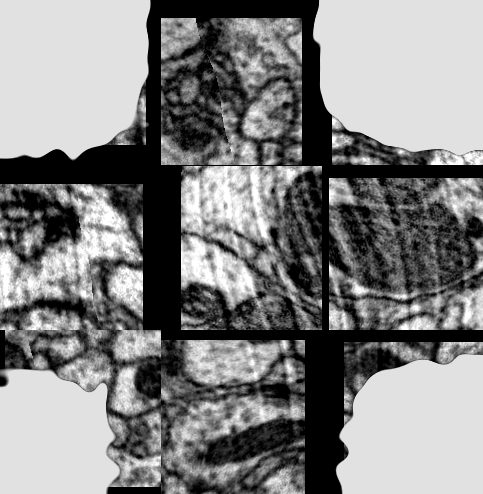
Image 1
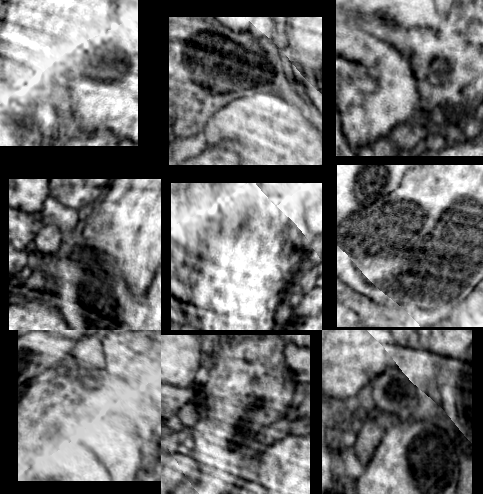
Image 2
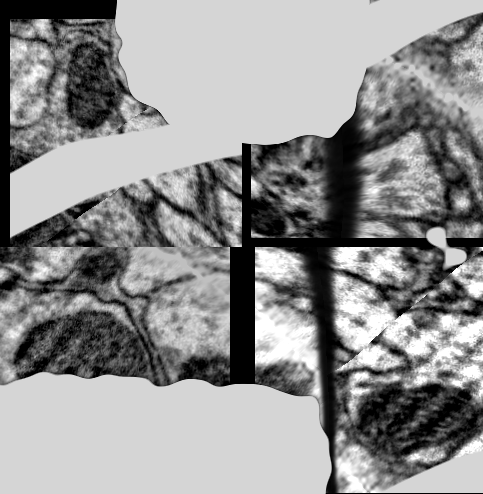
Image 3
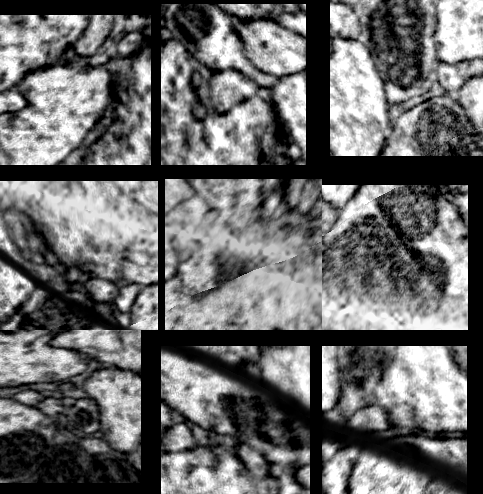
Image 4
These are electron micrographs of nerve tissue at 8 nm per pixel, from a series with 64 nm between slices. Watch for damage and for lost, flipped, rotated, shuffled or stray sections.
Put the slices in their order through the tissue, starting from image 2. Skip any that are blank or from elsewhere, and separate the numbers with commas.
2, 1, 4, 3

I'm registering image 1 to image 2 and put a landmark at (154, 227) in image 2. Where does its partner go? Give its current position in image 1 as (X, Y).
(102, 239)

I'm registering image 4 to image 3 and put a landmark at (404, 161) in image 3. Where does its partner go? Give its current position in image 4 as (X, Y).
(33, 156)

